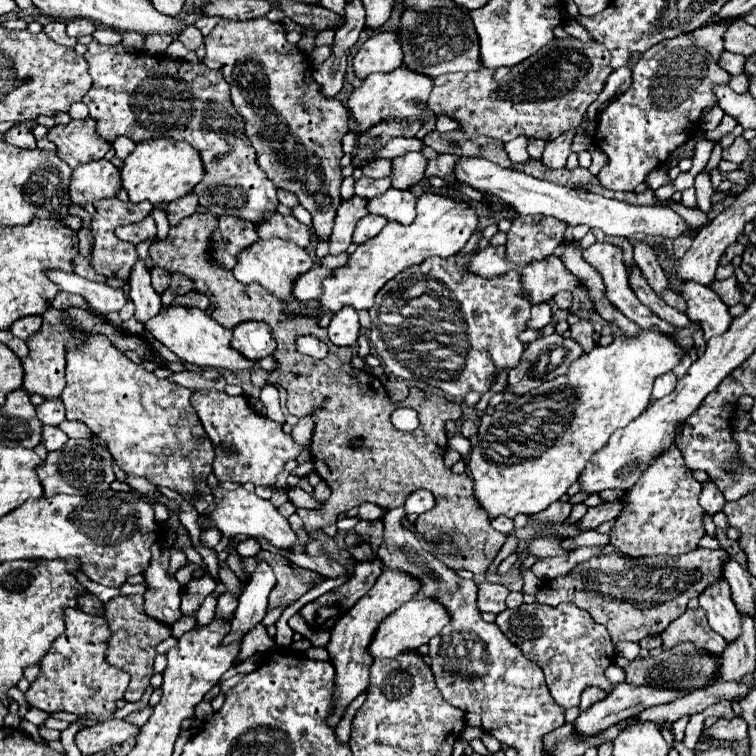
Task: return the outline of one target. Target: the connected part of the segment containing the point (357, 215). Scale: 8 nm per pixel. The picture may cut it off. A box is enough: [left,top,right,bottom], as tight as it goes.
[329,196,367,254]

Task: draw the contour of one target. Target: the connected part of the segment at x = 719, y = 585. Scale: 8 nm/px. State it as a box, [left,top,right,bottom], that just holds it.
[699,580,741,644]

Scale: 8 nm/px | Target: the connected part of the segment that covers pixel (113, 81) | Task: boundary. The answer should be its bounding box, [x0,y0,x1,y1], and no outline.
[83,42,277,224]

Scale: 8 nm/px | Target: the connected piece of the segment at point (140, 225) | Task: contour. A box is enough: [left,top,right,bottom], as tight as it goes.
[117,216,157,244]

